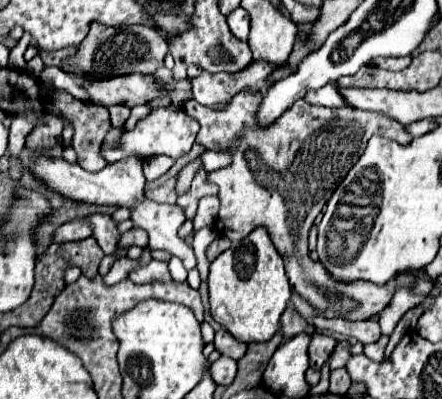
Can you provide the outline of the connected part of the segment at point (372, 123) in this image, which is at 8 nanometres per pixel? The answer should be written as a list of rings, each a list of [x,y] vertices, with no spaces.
[[[248,89],[236,93],[222,109],[204,107],[194,99],[184,105],[186,115],[200,123],[196,141],[206,149],[230,149],[230,155],[234,155],[228,167],[208,173],[208,181],[220,187],[216,229],[230,241],[238,241],[254,227],[264,225],[284,257],[286,275],[294,293],[324,317],[370,319],[388,305],[394,289],[390,285],[334,279],[320,261],[310,259],[308,231],[372,135],[390,137],[398,143],[410,143],[412,137],[398,121],[382,113],[350,107],[328,109],[308,105],[302,99],[288,107],[278,121],[258,127],[256,113],[262,99],[262,91]]]

